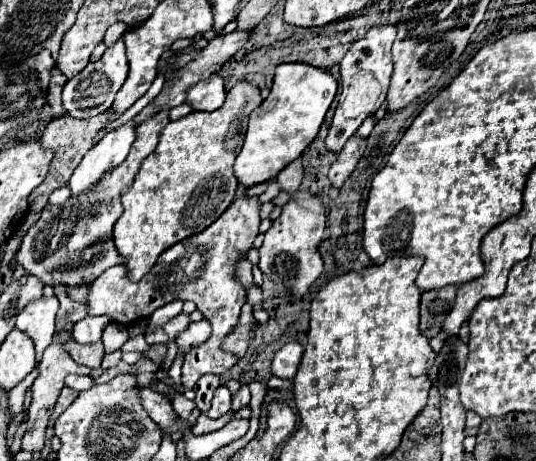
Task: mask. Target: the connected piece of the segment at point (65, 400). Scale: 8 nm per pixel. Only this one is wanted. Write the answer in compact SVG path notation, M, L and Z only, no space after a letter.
M63 387L63 391L61 391L61 395L59 395L59 399L57 399L57 403L55 403L55 407L53 407L53 411L51 411L51 417L55 419L55 417L59 417L71 403L73 403L73 399L77 397L77 391L75 389L69 389L69 387Z

